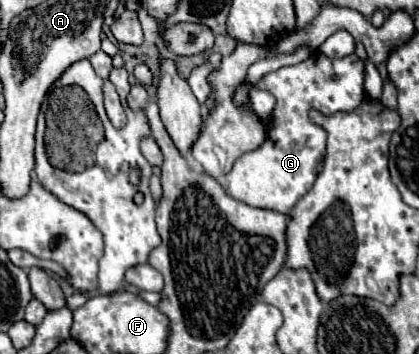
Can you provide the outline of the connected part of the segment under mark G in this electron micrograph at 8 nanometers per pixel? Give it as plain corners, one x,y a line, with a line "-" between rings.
319,52
299,64
265,74
257,88
271,92
277,100
271,126
265,134
265,142
257,150
237,158
231,172
225,176
225,192
249,206
289,214
301,196
311,190
325,160
327,132
309,120
309,110
319,110
325,116
353,112
365,100
363,78
363,60
357,54
335,60

